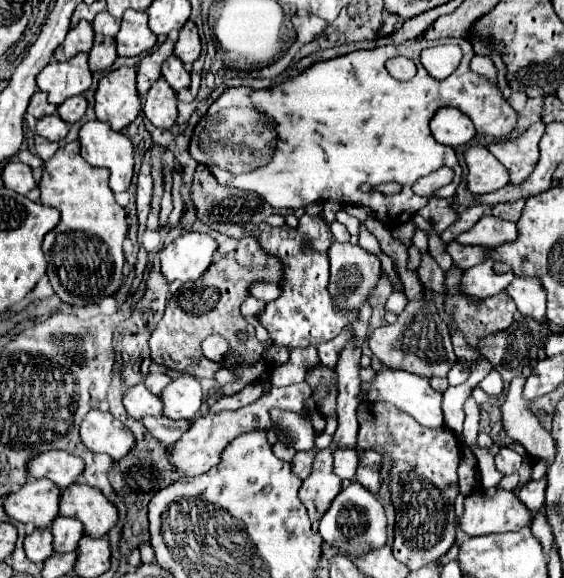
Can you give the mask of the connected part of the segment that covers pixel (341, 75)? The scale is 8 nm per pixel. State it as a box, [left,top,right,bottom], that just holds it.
[207,38,517,228]

